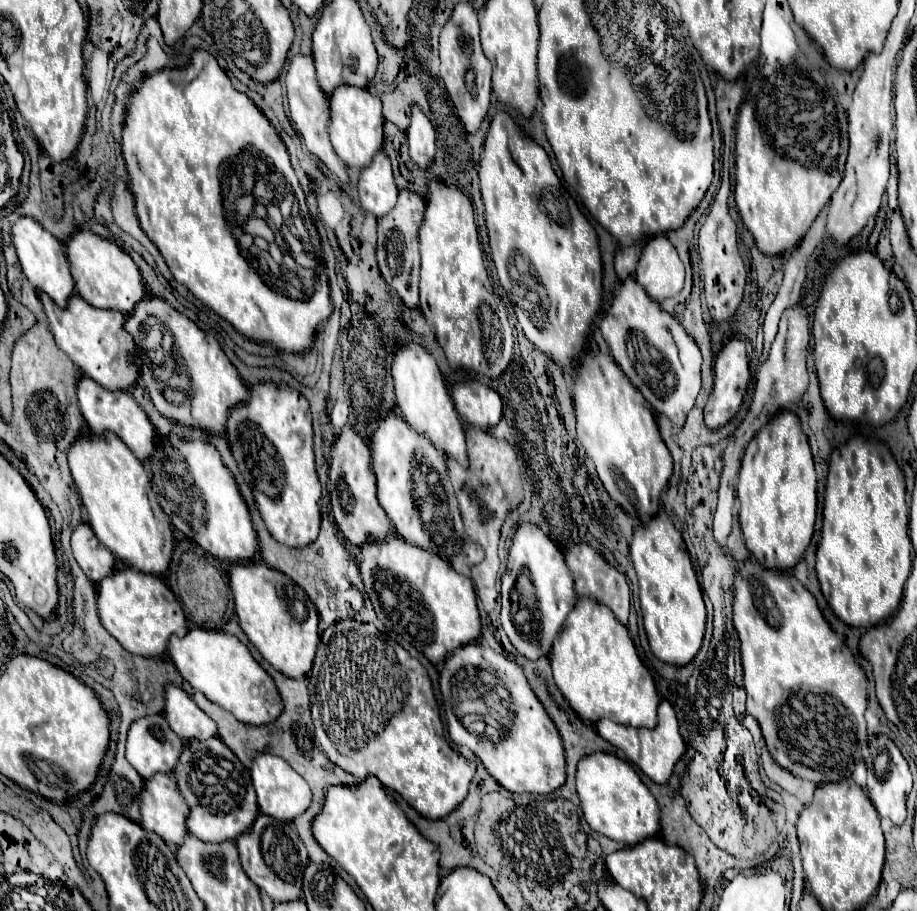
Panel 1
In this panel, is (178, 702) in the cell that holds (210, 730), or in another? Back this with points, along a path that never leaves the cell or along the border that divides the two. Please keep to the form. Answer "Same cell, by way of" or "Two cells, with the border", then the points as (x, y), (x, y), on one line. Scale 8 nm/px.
Same cell, by way of (190, 720)

